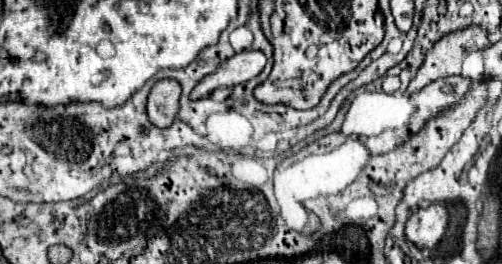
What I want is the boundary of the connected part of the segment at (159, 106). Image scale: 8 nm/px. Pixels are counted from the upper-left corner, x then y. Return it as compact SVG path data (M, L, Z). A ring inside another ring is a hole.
M176 79L158 81L148 95L148 119L156 127L170 127L178 113L180 83Z

